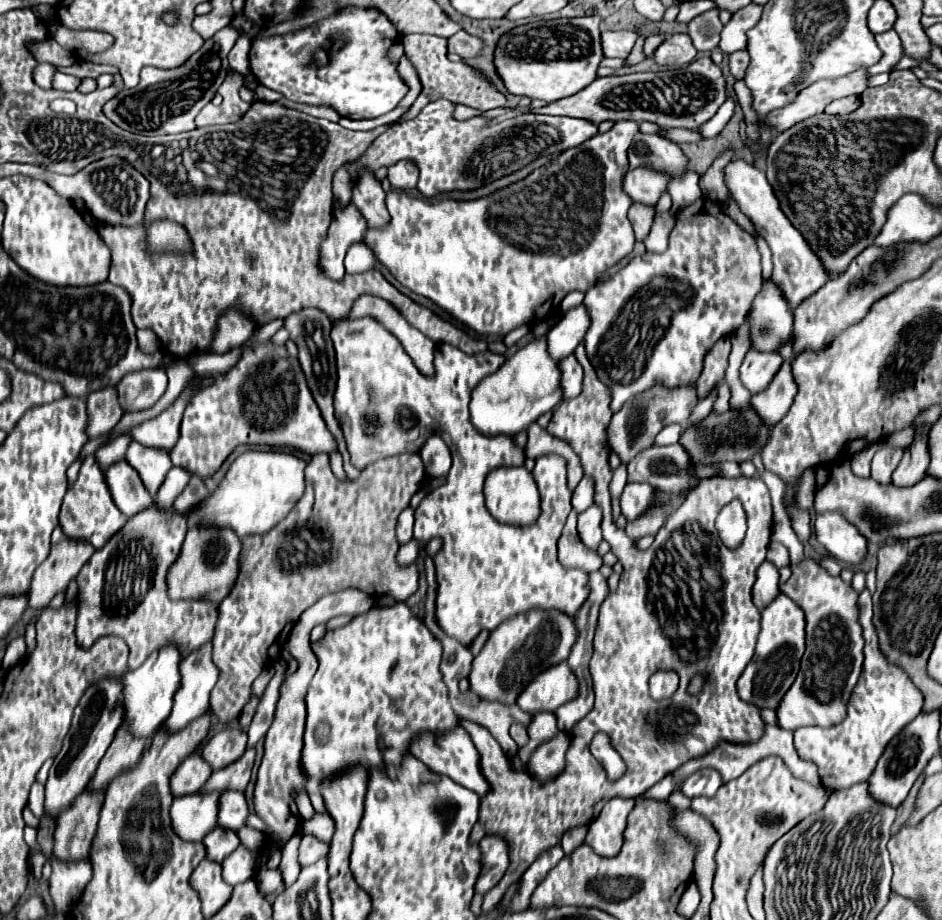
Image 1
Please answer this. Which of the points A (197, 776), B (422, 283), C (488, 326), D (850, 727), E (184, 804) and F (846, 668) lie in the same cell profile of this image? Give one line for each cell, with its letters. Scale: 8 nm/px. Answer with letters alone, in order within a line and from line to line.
A
B C
D
E
F

